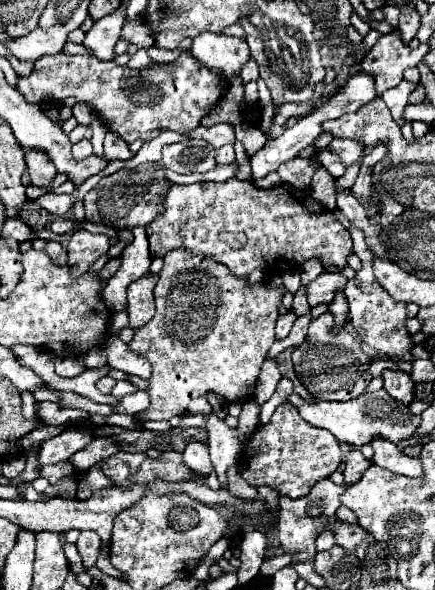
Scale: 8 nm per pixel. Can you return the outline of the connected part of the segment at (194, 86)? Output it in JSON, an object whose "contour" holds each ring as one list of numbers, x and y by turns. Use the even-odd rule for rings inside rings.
{"contour":[[190,51,176,59,174,71,134,71,118,67,112,61,100,61,88,55,44,55,36,61,36,67,28,77,18,77,16,89,32,105,62,103,66,97,86,103,94,109,98,119,112,131,118,133,126,143,136,139,150,141,162,131,172,129,178,133,190,133,200,125,200,119,212,111,220,101,226,81,200,65]]}

